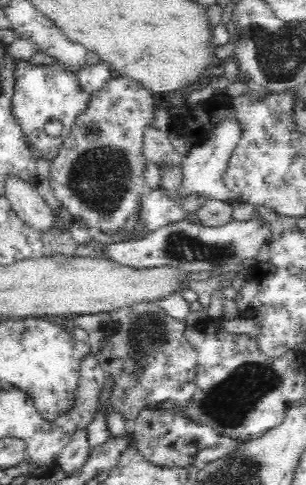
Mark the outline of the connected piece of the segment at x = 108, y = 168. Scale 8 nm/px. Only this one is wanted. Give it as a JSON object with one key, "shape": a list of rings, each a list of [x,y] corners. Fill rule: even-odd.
{"shape":[[[128,77],[112,78],[104,88],[90,94],[86,110],[76,118],[70,136],[65,139],[58,154],[49,161],[52,194],[72,217],[79,218],[92,231],[102,230],[117,236],[118,228],[129,225],[130,214],[148,192],[143,176],[147,162],[142,152],[142,131],[144,125],[154,122],[154,108],[159,105],[160,98],[140,83]]]}

